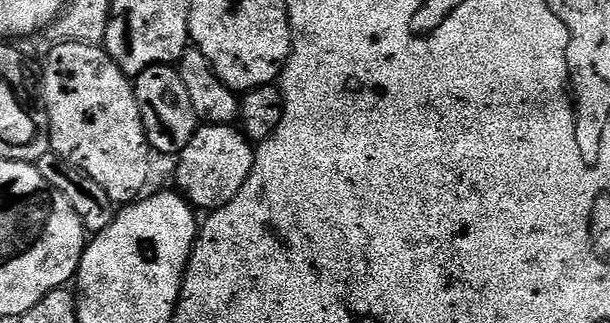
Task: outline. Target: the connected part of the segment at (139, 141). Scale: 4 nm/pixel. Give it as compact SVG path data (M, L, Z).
M57 42L54 50L45 58L43 70L43 97L45 111L49 117L49 136L52 153L63 156L75 168L79 168L91 180L106 190L115 204L128 204L142 197L153 162L149 159L151 147L145 135L145 125L135 100L133 82L115 64L113 57L105 51L104 45L91 42Z

